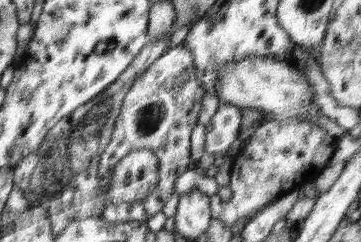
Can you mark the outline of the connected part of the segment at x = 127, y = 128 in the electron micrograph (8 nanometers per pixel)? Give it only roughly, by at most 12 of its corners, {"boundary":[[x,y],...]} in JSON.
{"boundary":[[168,48],[129,89],[102,152],[102,187],[131,151],[152,149],[158,185],[107,205],[147,222],[191,167],[205,98],[193,51]]}

